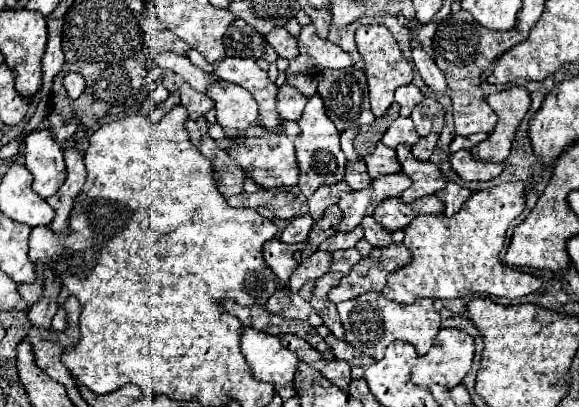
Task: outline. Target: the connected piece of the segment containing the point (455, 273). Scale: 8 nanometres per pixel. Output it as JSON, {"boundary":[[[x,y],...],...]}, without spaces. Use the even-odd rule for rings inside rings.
{"boundary":[[[514,181],[474,193],[452,217],[416,217],[404,229],[404,245],[412,251],[412,261],[388,277],[382,295],[398,303],[414,303],[420,297],[456,299],[470,293],[486,293],[516,299],[534,293],[542,287],[540,277],[514,271],[500,261],[506,229],[510,221],[524,211],[524,205],[524,183]]]}

